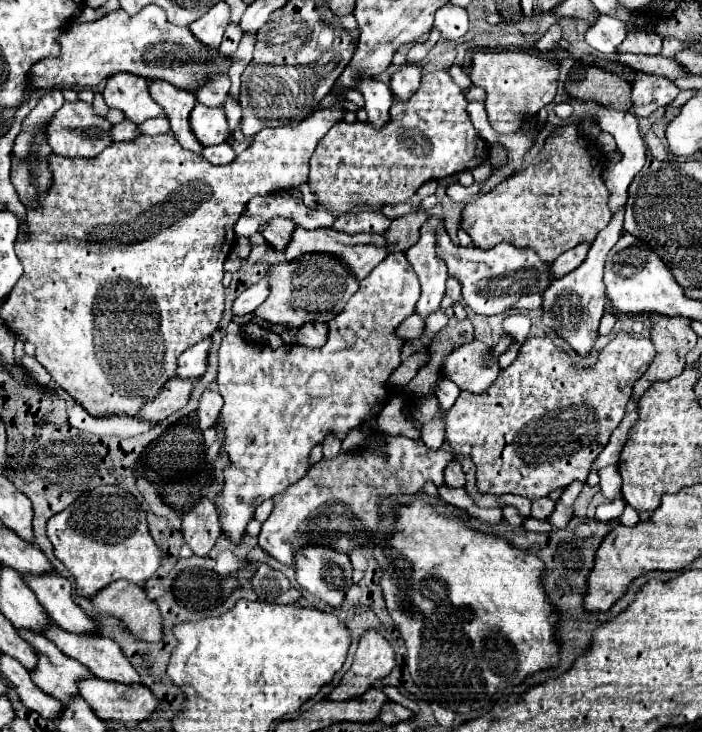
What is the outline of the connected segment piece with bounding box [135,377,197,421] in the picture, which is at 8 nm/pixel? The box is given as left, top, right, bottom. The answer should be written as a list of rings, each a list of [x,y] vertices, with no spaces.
[[[175,377],[169,379],[153,401],[145,401],[141,405],[135,419],[161,421],[161,419],[169,417],[177,409],[185,407],[185,403],[189,399],[189,393],[193,391],[195,383],[197,383],[197,379],[191,379],[191,381],[181,381],[181,379],[175,379]]]

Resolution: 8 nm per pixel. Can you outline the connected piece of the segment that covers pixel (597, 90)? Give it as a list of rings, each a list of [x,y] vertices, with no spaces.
[[[581,61],[571,67],[563,89],[571,99],[601,103],[607,109],[629,111],[631,107],[631,85],[625,79]]]

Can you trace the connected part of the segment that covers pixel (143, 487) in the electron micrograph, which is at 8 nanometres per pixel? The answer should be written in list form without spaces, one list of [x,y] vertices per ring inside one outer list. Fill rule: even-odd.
[[[137,477],[137,489],[139,489],[139,493],[141,493],[143,499],[145,499],[145,503],[149,505],[149,509],[151,509],[155,515],[167,517],[169,523],[171,523],[171,527],[173,527],[173,529],[179,529],[179,519],[181,519],[181,517],[177,515],[175,509],[167,507],[167,505],[161,501],[161,497],[157,495],[157,489],[155,489],[145,477]]]

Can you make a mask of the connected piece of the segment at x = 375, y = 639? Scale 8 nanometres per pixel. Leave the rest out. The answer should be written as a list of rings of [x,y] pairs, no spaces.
[[[369,629],[359,639],[359,647],[351,669],[343,675],[341,683],[333,687],[329,699],[345,701],[359,697],[379,679],[389,675],[393,667],[395,667],[395,653],[391,643],[379,631]]]

